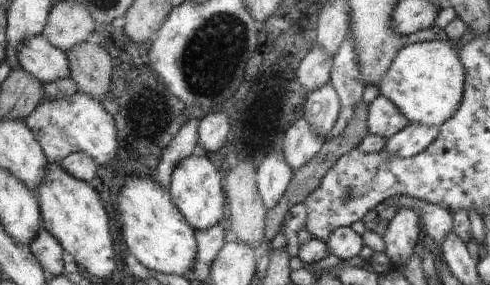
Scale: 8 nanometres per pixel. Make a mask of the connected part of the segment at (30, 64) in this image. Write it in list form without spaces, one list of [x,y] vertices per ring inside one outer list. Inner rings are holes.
[[[43,34],[28,37],[18,47],[18,59],[19,65],[40,83],[54,83],[71,75],[67,52],[54,47]]]

